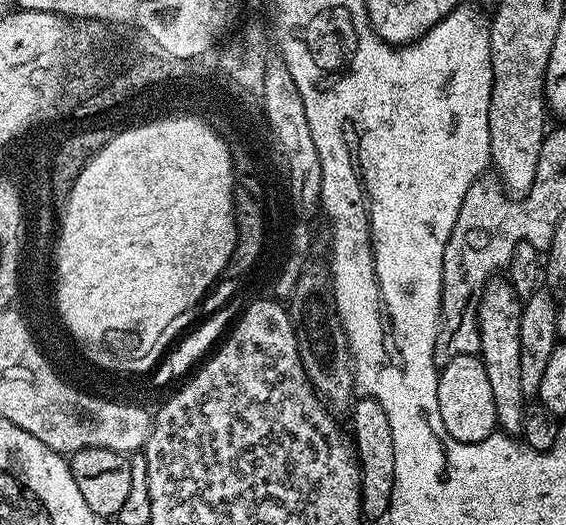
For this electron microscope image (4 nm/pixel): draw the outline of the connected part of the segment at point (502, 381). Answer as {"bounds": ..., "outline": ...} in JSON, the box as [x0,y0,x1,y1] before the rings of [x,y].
{"bounds":[478,279,529,435],"outline":[[[492,279],[483,288],[483,297],[479,300],[479,334],[481,347],[478,356],[482,358],[489,384],[493,391],[493,402],[496,407],[496,423],[502,432],[508,435],[519,435],[523,431],[523,415],[529,401],[521,391],[521,298],[515,293],[507,279]]]}

